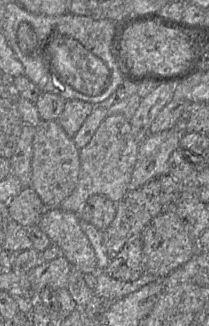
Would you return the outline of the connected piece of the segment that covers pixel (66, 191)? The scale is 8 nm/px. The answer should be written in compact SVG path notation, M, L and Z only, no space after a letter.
M41 121L35 128L32 144L32 187L47 209L60 204L75 189L79 177L79 150L58 121Z

